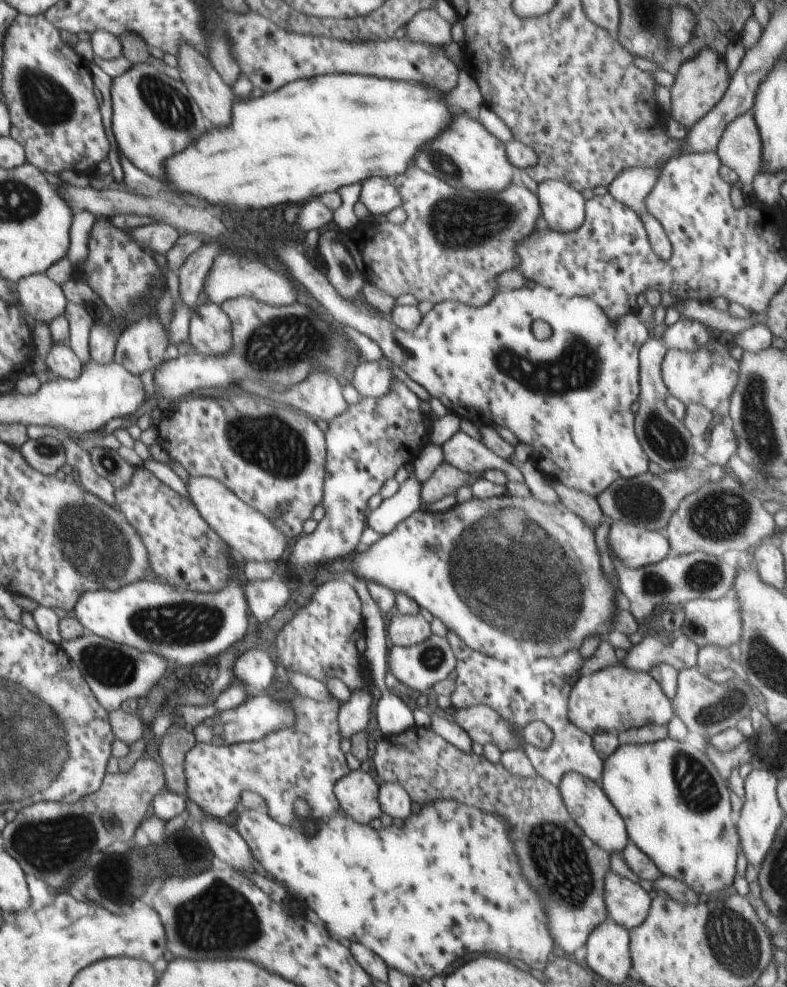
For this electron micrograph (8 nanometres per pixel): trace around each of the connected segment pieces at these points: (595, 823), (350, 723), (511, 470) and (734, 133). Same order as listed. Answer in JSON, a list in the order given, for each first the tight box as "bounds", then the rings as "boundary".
[{"bounds":[557,771,629,854],"boundary":[[[570,771],[561,778],[557,787],[570,816],[594,844],[597,844],[609,854],[623,851],[626,848],[629,836],[627,835],[625,822],[598,783],[583,774]]]},{"bounds":[339,689,374,738],"boundary":[[[356,689],[351,692],[350,699],[341,703],[341,707],[339,708],[339,729],[341,738],[351,738],[351,736],[361,729],[363,726],[368,726],[368,722],[370,722],[370,708],[372,708],[372,698],[374,696],[370,692],[370,689]]]},{"bounds":[441,430,524,483],"boundary":[[[461,430],[451,436],[441,449],[443,460],[462,472],[482,475],[486,470],[500,470],[508,481],[524,483],[524,476],[518,467],[508,459],[494,454],[481,440],[476,440]]]},{"bounds":[716,112,763,202],"boundary":[[[752,112],[738,116],[726,126],[716,153],[722,165],[728,166],[738,174],[742,182],[741,191],[746,197],[751,197],[745,202],[752,202],[755,199],[755,175],[760,172],[763,159],[760,131]]]}]

